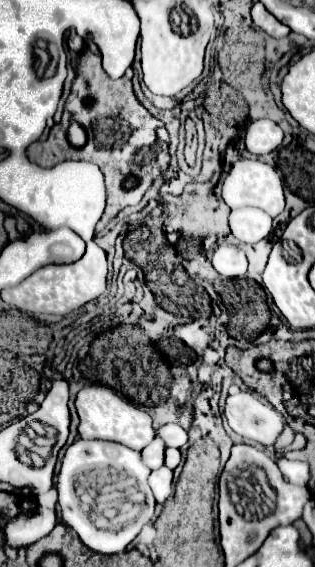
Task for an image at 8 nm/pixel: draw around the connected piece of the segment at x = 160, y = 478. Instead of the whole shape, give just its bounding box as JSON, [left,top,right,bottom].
[149,466,173,504]

